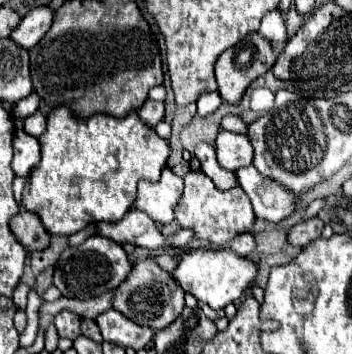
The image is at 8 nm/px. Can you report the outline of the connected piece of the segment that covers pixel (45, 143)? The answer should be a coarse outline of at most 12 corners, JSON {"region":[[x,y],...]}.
{"region":[[47,116],[23,208],[49,234],[117,222],[171,148],[141,122]]}

